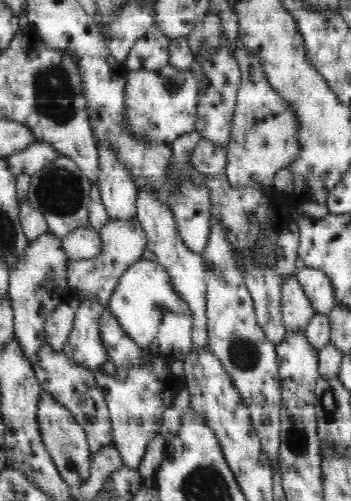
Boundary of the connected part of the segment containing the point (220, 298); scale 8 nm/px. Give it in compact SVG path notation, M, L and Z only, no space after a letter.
M212 211L211 214L211 236L209 237L209 244L207 245L205 254L203 255L203 262L206 270L207 281L207 331L209 332L210 350L215 355L216 359L220 361L222 368L227 372L227 377L233 382L233 386L239 392L239 397L244 401L250 413L250 420L254 426L255 432L260 437L264 455L268 460L269 465L280 465L279 461L279 437L280 437L280 408L282 405L282 388L280 385L279 376L279 362L276 353L275 345L272 345L264 331L257 322L256 312L254 311L254 302L251 294L247 290L244 275L239 272L237 264L235 264L235 253L233 248L227 240L227 231L224 230L222 223L218 221Z

